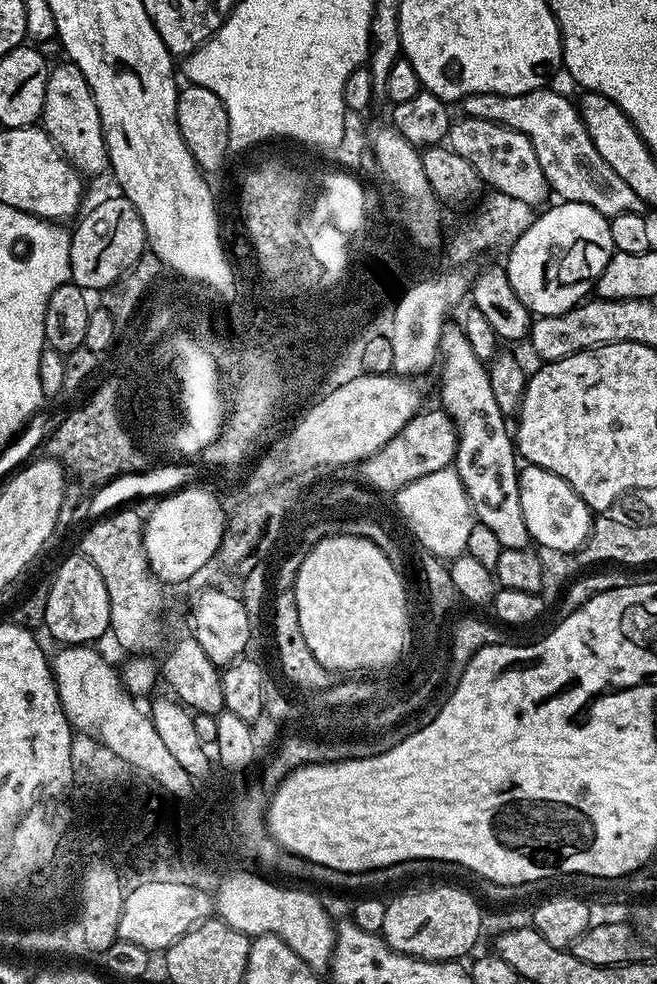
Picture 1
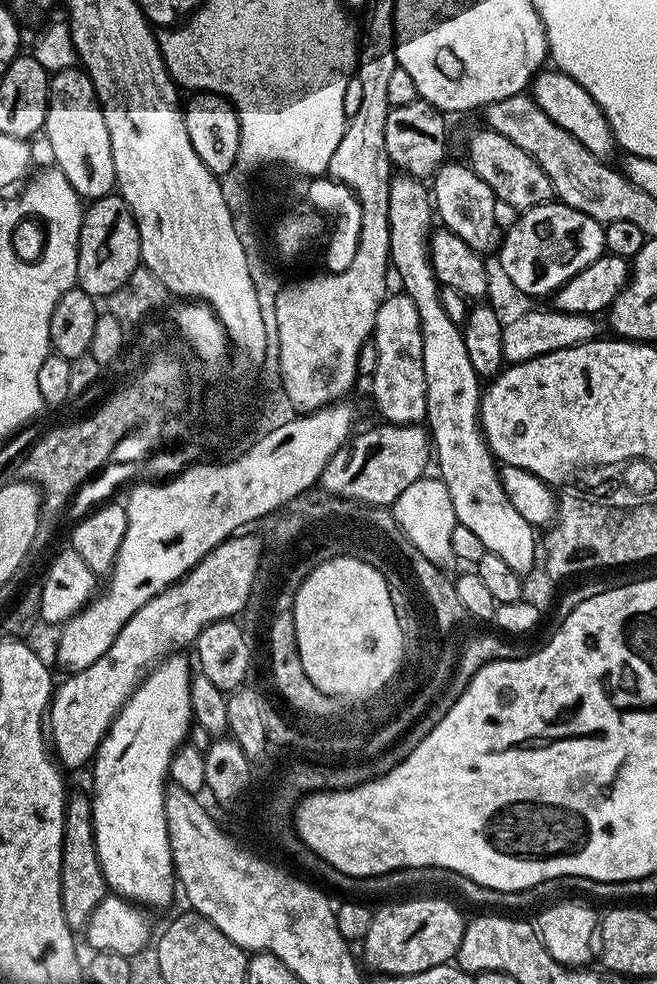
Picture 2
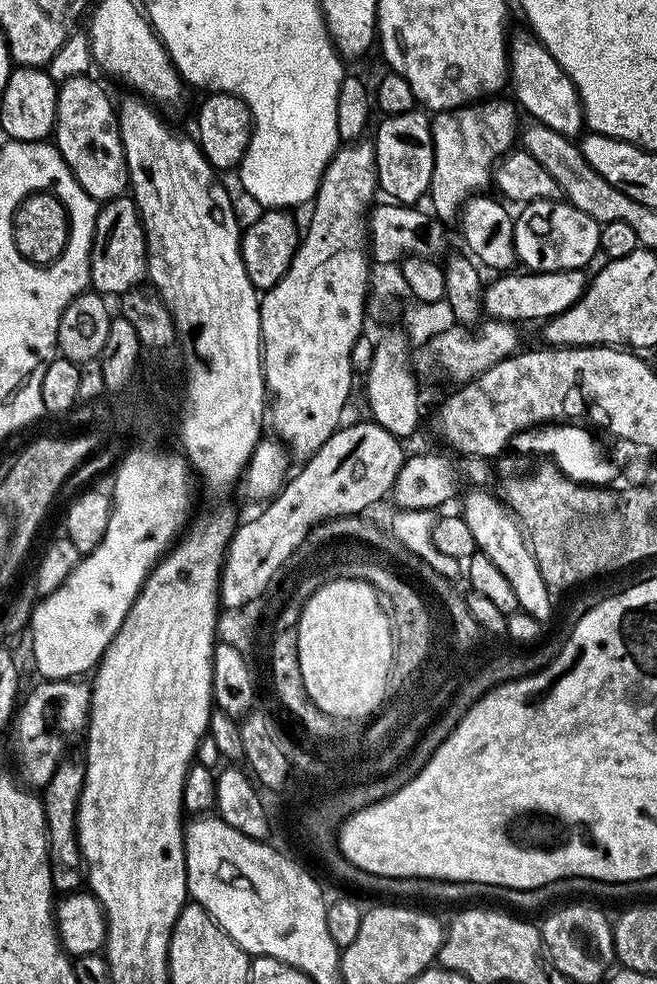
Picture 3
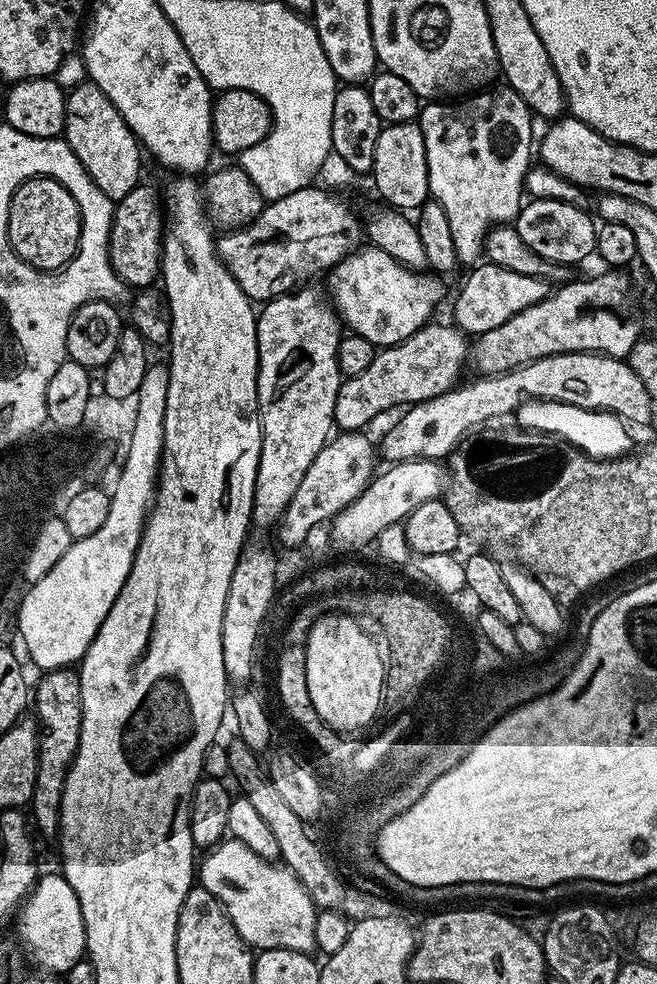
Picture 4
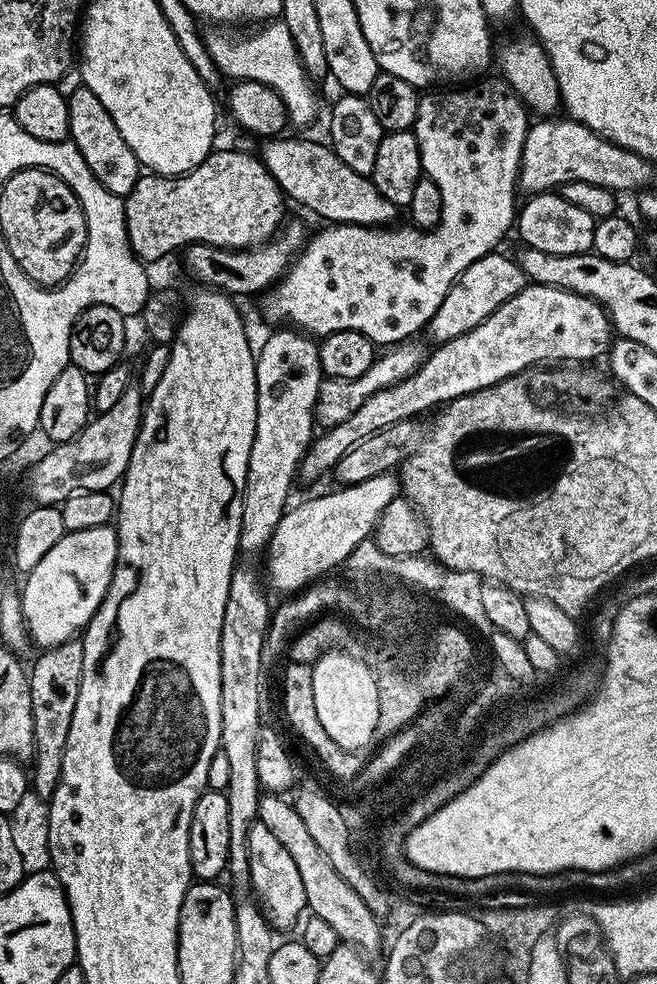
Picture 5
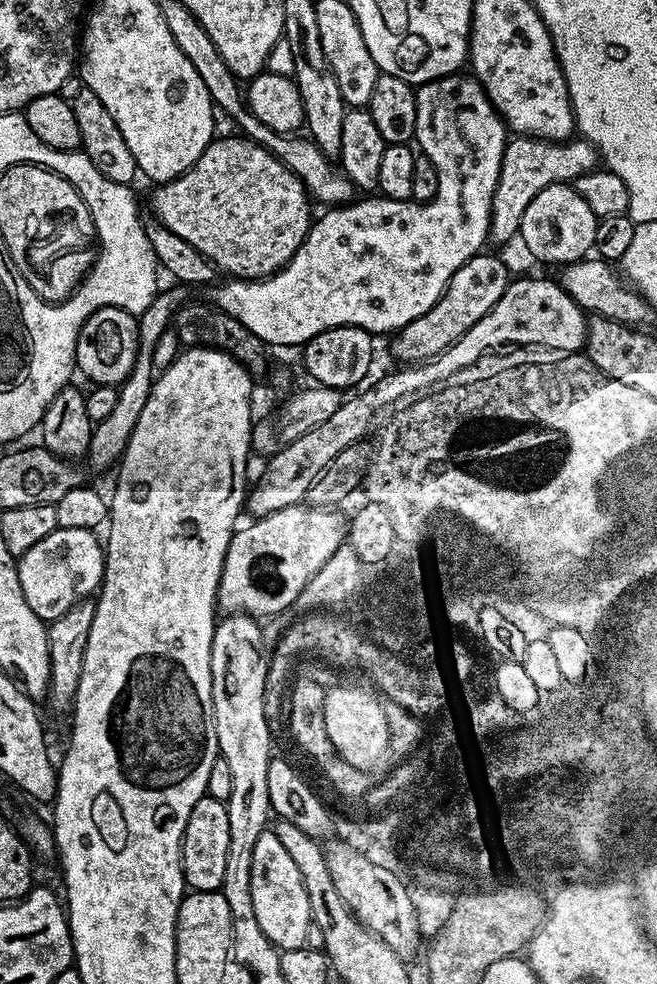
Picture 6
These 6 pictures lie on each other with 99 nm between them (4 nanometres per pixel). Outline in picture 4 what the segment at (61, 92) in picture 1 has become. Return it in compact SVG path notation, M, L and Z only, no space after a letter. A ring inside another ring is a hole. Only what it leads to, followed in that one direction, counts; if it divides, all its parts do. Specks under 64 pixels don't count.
M85 82L77 85L65 95L62 136L68 141L70 150L74 150L74 154L78 154L78 162L82 162L86 174L90 174L90 178L94 178L94 186L98 186L98 190L102 190L102 194L106 194L113 202L126 198L126 194L130 194L130 190L134 190L137 184L141 183L140 152L142 156L142 145L130 130L128 123L122 118L122 114L118 114L114 102L110 102L110 98L106 98L106 94L102 94L98 85Z

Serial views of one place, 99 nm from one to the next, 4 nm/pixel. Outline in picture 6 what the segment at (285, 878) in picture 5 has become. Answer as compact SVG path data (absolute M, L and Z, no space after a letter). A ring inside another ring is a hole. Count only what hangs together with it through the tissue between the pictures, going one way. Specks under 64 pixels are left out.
M267 828L254 846L251 863L251 898L258 926L279 950L298 949L307 945L308 927L312 923L309 895L295 862L280 843L276 832Z

